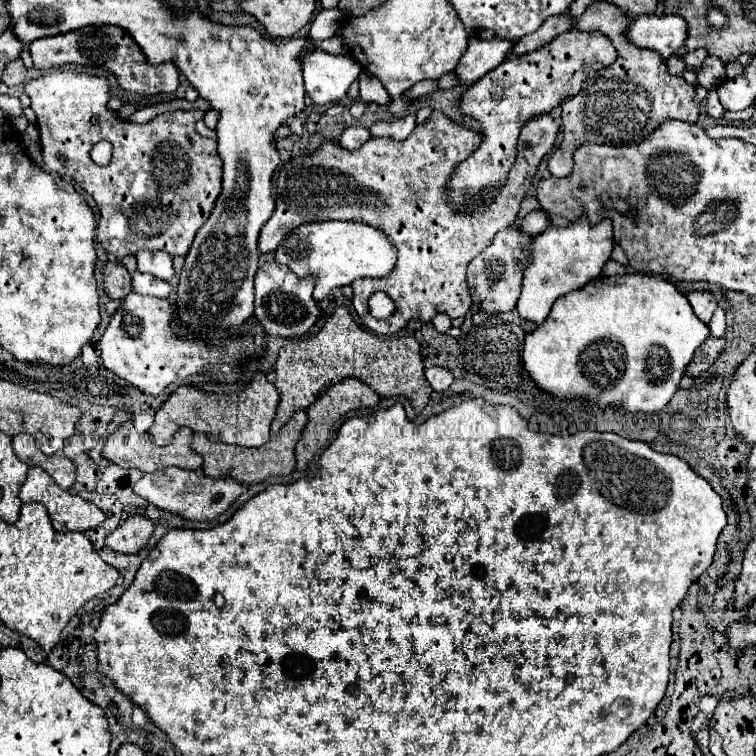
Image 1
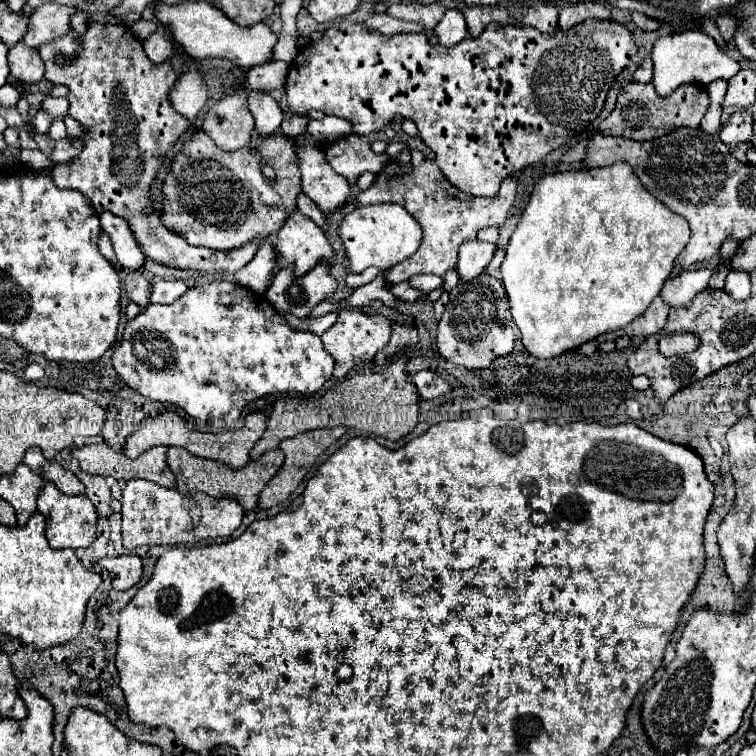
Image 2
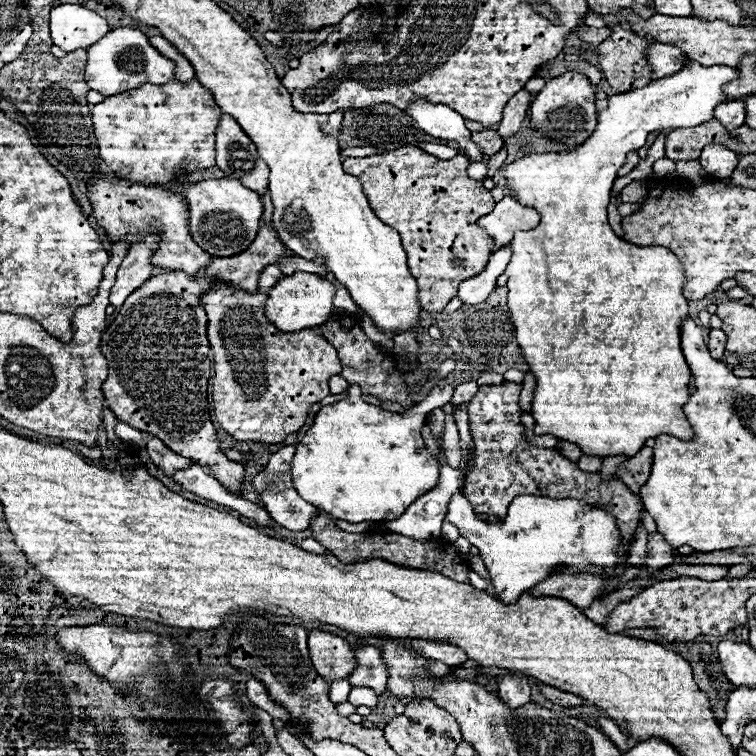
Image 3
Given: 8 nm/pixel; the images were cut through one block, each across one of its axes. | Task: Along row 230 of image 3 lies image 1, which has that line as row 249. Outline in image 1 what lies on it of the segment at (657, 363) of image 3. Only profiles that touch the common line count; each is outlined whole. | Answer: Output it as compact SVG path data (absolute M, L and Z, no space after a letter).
M582 216L564 228L548 226L542 234L534 236L534 242L528 248L528 262L522 270L522 294L516 306L520 318L542 324L548 318L552 304L562 294L584 288L590 280L600 276L602 266L610 260L612 248L614 232L612 220L608 218L598 224L590 224L586 216Z

